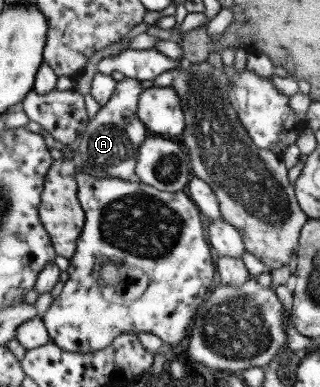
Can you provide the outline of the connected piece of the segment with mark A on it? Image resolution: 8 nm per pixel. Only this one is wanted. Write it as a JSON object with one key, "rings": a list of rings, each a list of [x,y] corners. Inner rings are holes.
{"rings":[[[125,77],[123,81],[116,83],[108,101],[87,121],[81,133],[82,139],[78,143],[78,152],[73,157],[74,161],[82,165],[84,173],[98,179],[114,177],[130,183],[138,181],[134,174],[138,149],[150,134],[136,117],[137,101],[141,91],[142,87],[137,80]]]}

